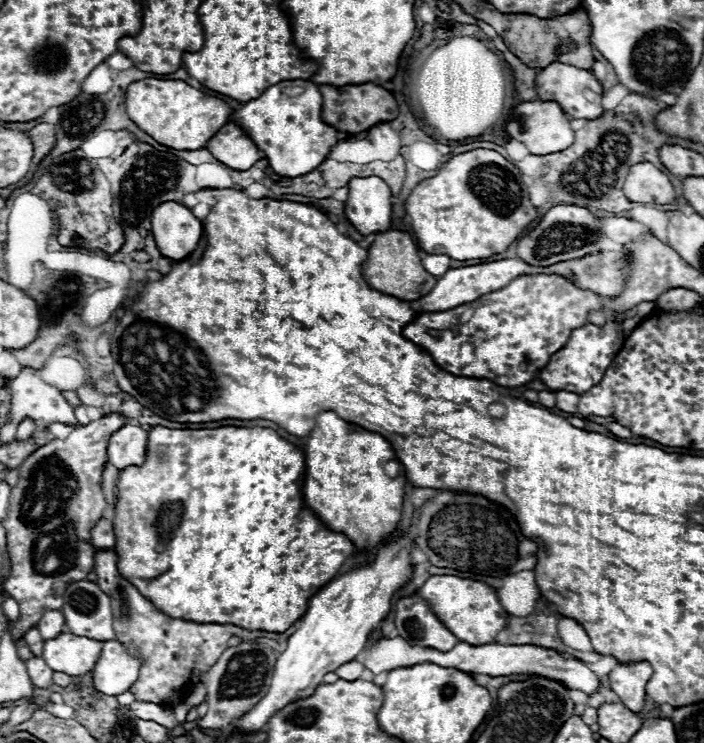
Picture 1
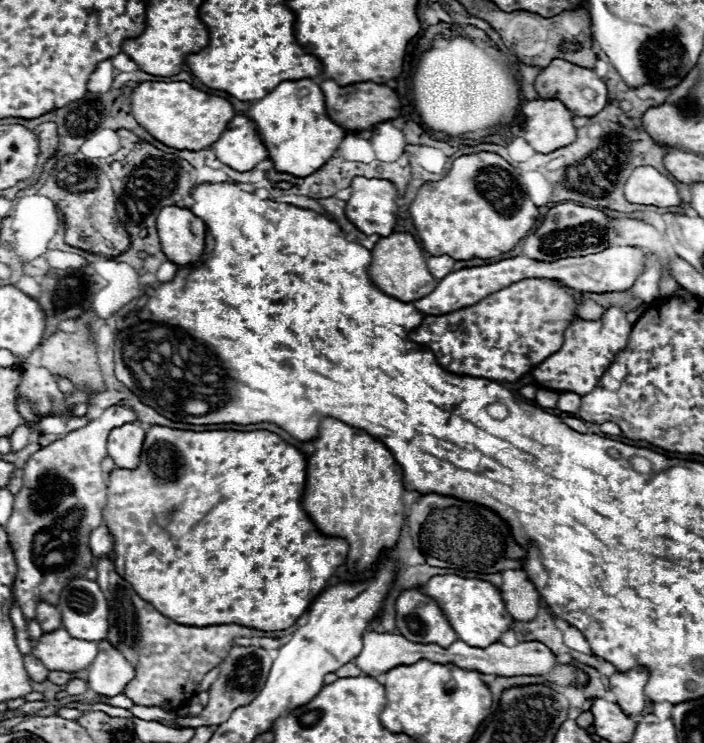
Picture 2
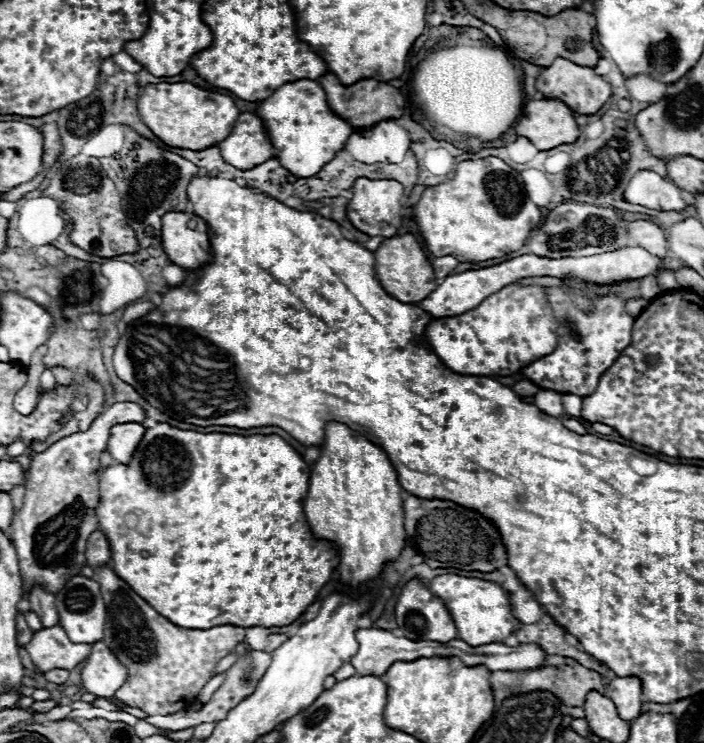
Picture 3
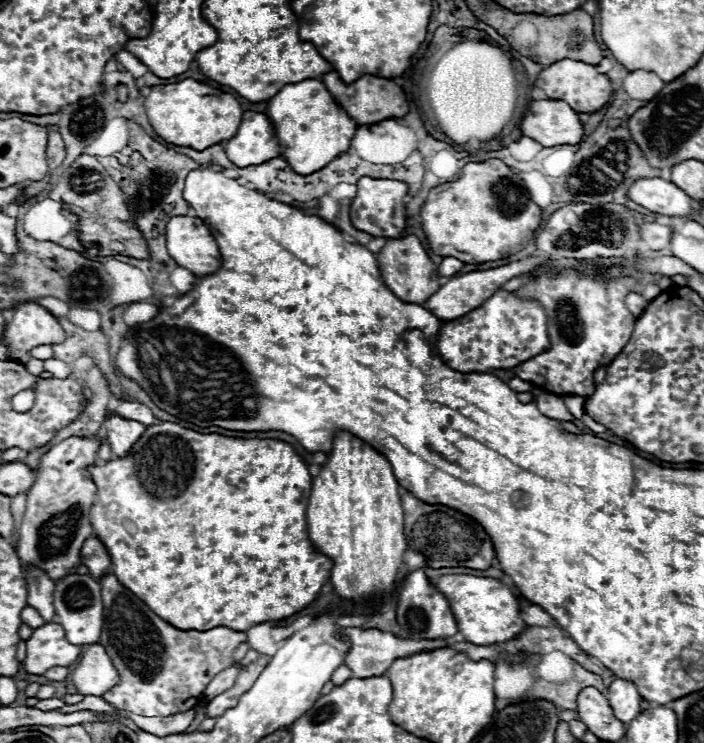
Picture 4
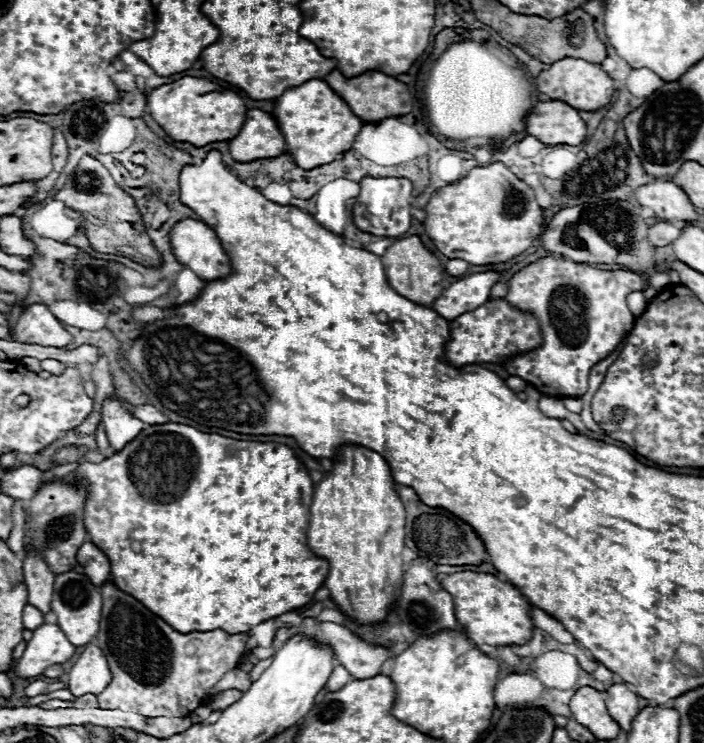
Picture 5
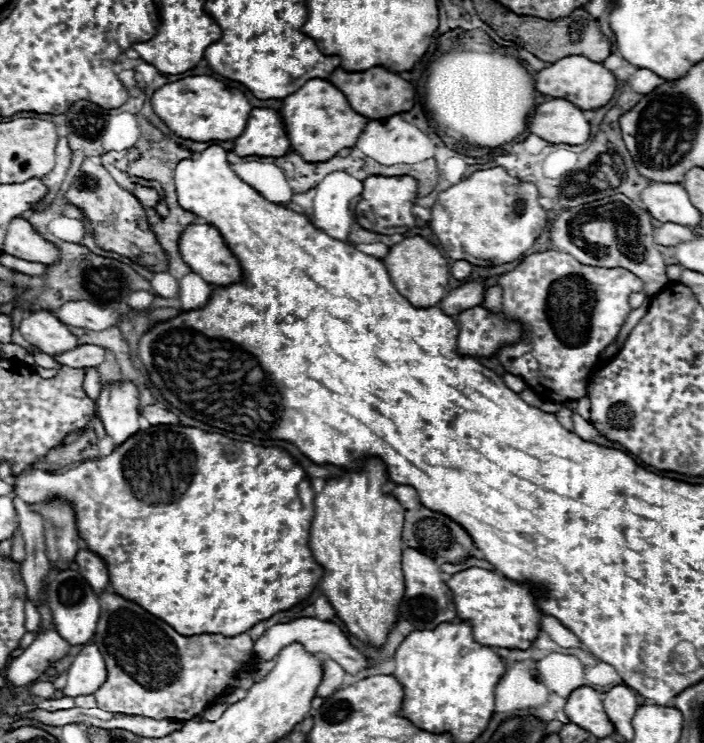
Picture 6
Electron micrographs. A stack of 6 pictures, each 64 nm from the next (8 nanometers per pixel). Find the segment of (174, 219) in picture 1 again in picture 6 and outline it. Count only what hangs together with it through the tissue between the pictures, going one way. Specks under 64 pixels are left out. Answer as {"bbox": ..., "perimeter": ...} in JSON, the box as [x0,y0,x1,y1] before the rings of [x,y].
{"bbox":[178,224,242,286],"perimeter":[[[188,224],[186,230],[182,232],[180,240],[178,240],[178,250],[180,250],[182,260],[190,266],[190,270],[196,272],[208,284],[228,286],[232,282],[238,282],[240,276],[242,276],[238,260],[232,256],[232,252],[228,250],[226,242],[222,240],[220,232],[214,226],[208,226],[208,224]]]}

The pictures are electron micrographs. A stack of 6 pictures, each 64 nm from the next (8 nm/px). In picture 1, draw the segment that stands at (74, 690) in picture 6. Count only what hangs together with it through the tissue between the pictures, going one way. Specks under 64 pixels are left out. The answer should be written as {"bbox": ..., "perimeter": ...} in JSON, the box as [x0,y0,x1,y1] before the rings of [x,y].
{"bbox":[92,640,142,696],"perimeter":[[[106,640],[102,654],[92,670],[94,688],[102,694],[118,696],[138,680],[140,666],[142,660],[130,656],[118,640]]]}

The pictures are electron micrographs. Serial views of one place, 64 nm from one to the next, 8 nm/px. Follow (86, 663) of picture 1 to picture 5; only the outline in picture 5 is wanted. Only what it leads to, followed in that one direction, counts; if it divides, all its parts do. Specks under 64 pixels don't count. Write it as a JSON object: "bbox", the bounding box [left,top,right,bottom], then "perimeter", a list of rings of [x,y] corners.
{"bbox":[14,624,74,678],"perimeter":[[[42,624],[34,630],[24,656],[14,662],[14,672],[24,678],[40,676],[52,664],[64,664],[74,656],[74,646],[56,624]]]}

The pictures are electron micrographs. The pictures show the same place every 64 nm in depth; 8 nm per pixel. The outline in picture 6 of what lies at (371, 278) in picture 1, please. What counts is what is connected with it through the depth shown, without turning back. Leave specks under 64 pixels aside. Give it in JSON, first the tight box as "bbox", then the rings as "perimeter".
{"bbox":[382,236,450,308],"perimeter":[[[422,236],[404,238],[402,242],[390,246],[390,252],[382,258],[386,264],[388,276],[396,290],[416,308],[432,308],[438,304],[446,292],[448,292],[448,280],[450,280],[450,264],[440,254],[440,250],[432,244],[428,244]]]}

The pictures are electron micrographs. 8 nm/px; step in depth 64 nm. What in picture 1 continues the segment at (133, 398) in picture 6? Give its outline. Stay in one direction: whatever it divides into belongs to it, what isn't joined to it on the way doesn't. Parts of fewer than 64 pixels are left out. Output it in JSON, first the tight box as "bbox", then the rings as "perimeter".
{"bbox":[108,424,148,470],"perimeter":[[[124,424],[110,436],[108,444],[108,460],[118,468],[124,470],[126,466],[140,466],[146,460],[146,446],[148,446],[148,432],[138,424]]]}

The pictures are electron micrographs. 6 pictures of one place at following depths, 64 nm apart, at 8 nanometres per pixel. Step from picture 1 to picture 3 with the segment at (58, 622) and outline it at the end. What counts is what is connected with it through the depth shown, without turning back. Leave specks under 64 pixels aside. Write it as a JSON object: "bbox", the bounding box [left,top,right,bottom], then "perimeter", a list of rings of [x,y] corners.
{"bbox":[28,586,58,628],"perimeter":[[[34,586],[28,602],[30,602],[30,608],[38,614],[44,628],[58,624],[58,610],[54,608],[54,596],[52,594],[44,592],[40,586]]]}

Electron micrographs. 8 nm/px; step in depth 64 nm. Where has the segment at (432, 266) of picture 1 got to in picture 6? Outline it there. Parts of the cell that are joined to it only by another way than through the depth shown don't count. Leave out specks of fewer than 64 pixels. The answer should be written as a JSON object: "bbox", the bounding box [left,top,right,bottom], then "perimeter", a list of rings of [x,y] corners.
{"bbox":[450,260,472,280],"perimeter":[[[454,260],[450,264],[450,274],[456,278],[456,280],[468,280],[470,274],[472,274],[472,264],[466,262],[466,260]]]}

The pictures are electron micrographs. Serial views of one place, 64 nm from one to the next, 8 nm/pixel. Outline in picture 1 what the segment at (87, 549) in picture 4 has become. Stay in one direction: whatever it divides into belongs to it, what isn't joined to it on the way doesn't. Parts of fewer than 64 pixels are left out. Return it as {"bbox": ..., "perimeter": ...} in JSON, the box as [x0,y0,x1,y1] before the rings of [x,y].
{"bbox":[92,516,116,550],"perimeter":[[[102,516],[102,520],[98,520],[98,524],[94,524],[92,528],[92,544],[96,550],[110,550],[116,544],[116,534],[114,534],[114,526],[112,520]]]}

